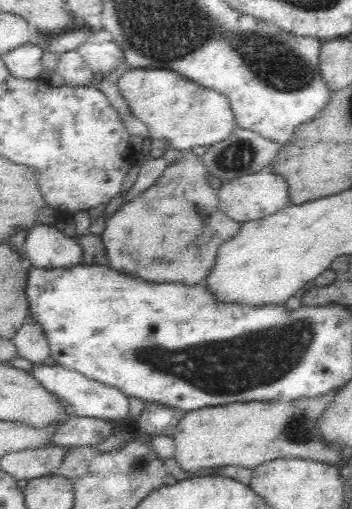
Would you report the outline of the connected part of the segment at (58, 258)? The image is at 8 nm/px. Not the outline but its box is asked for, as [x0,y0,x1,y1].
[23,223,83,269]

